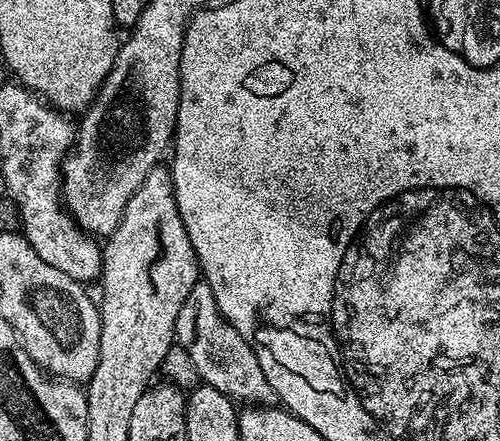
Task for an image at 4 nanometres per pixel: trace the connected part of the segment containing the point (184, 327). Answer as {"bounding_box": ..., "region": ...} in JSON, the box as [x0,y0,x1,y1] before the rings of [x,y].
{"bounding_box":[175,283,277,407],"region":[[[200,283],[189,291],[189,299],[181,303],[181,315],[177,315],[175,324],[177,344],[193,359],[193,367],[197,367],[199,380],[204,385],[217,387],[217,391],[227,394],[236,402],[246,403],[251,407],[271,407],[277,398],[273,387],[269,387],[269,379],[265,379],[265,371],[261,371],[261,363],[257,363],[257,355],[253,347],[225,318],[213,299],[213,291]]]}

